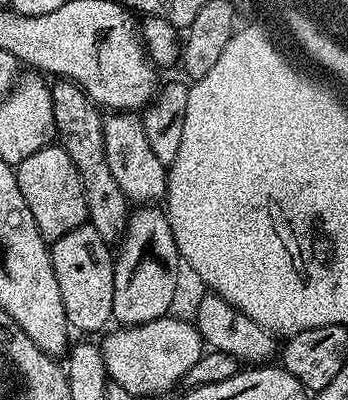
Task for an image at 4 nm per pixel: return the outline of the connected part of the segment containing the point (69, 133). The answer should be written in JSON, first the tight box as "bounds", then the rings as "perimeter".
{"bounds":[51,80,131,243],"perimeter":[[[57,80],[54,83],[51,86],[51,112],[55,116],[55,138],[67,156],[71,156],[75,172],[79,172],[83,200],[87,200],[88,225],[93,226],[105,242],[120,243],[125,236],[125,225],[129,222],[131,203],[123,188],[119,188],[115,176],[111,176],[111,168],[107,168],[107,151],[103,148],[102,107],[95,105],[87,92],[79,88],[79,84],[68,80]]]}

